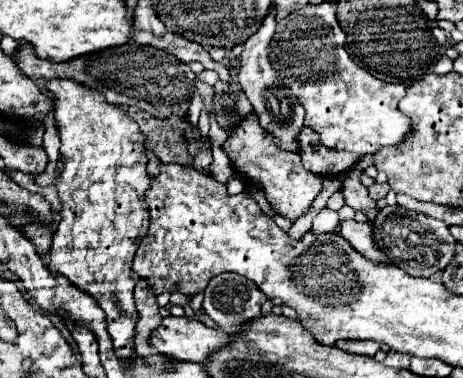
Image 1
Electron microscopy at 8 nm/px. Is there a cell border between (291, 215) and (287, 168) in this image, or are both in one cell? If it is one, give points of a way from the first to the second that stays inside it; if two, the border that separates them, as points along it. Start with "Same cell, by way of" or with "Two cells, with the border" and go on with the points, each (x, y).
Same cell, by way of (288, 209), (282, 181)

